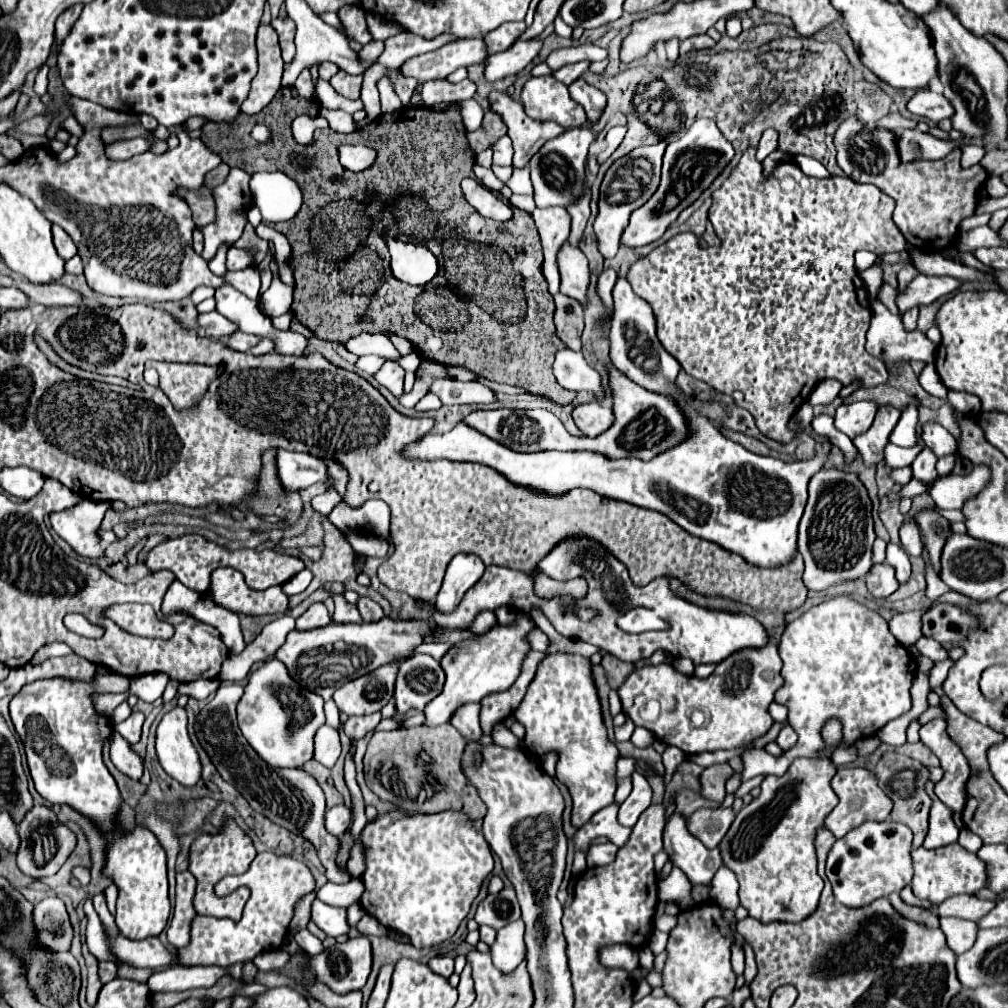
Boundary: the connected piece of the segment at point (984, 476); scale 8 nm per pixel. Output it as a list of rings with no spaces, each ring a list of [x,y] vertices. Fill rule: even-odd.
[[[975,466],[967,476],[947,476],[931,488],[933,502],[943,510],[963,510],[969,498],[975,498],[989,484],[989,466]]]

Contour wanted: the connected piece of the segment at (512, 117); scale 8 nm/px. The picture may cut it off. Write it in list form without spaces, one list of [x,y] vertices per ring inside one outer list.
[[[493,92],[491,94],[491,110],[499,112],[509,128],[507,136],[513,140],[513,166],[525,168],[531,156],[551,138],[561,136],[567,128],[555,122],[541,122],[533,120],[525,114],[523,106],[511,100],[507,94]]]

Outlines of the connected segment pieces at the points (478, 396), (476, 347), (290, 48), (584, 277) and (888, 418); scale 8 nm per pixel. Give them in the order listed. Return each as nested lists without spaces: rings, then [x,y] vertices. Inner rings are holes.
[[[433,378],[429,386],[443,404],[471,404],[471,402],[497,402],[495,392],[481,382],[459,382],[451,378]]]
[[[281,88],[279,94],[271,100],[271,104],[255,116],[237,114],[237,122],[233,130],[229,126],[217,126],[215,122],[207,122],[203,126],[201,140],[215,150],[223,162],[229,166],[239,166],[249,174],[257,170],[283,170],[289,178],[293,178],[303,192],[303,206],[297,212],[297,218],[279,224],[279,232],[289,236],[293,246],[293,270],[295,270],[295,292],[293,292],[293,312],[297,320],[313,330],[317,338],[341,342],[345,344],[353,336],[353,304],[361,304],[361,312],[365,312],[371,322],[363,326],[365,332],[381,332],[381,334],[397,334],[407,338],[413,348],[417,348],[425,358],[443,362],[443,364],[461,364],[479,376],[497,382],[519,386],[535,396],[549,398],[557,404],[571,404],[577,396],[571,390],[559,386],[553,378],[553,358],[557,350],[567,348],[561,338],[555,334],[553,310],[555,302],[547,290],[547,282],[541,274],[543,252],[535,222],[529,212],[513,208],[513,218],[507,222],[505,230],[497,230],[497,222],[483,218],[477,214],[467,200],[463,198],[459,182],[465,176],[473,176],[473,160],[475,154],[469,150],[465,138],[465,126],[461,118],[459,104],[449,104],[445,110],[435,110],[427,106],[417,108],[401,108],[393,114],[383,114],[369,122],[365,128],[355,130],[351,134],[341,134],[335,130],[327,130],[327,136],[313,140],[309,144],[309,152],[313,156],[313,168],[309,172],[299,172],[289,164],[289,154],[297,152],[297,142],[291,136],[291,122],[297,114],[315,114],[315,100],[305,100],[297,94],[295,88]],[[255,124],[271,126],[273,140],[257,142],[253,146],[251,130]],[[343,144],[365,144],[377,150],[377,162],[359,174],[353,174],[341,168],[337,158],[337,146]],[[335,174],[341,174],[343,180],[335,182]],[[331,204],[347,204],[345,210],[351,210],[353,216],[327,218],[327,206]],[[381,234],[403,240],[425,244],[439,260],[437,276],[425,286],[405,286],[401,280],[393,278],[389,268],[389,250],[385,242],[381,242]]]
[[[275,18],[271,26],[279,34],[279,46],[281,46],[281,58],[285,62],[291,62],[295,58],[295,23],[291,18]]]
[[[565,242],[565,246],[559,252],[559,272],[561,272],[561,294],[577,298],[577,302],[581,302],[585,308],[589,304],[587,300],[589,268],[583,252]]]
[[[881,406],[871,428],[865,434],[853,438],[853,444],[857,446],[857,452],[863,458],[865,466],[877,464],[879,460],[883,460],[883,448],[887,444],[887,438],[891,434],[893,426],[899,420],[899,414],[901,412],[895,410],[893,406]]]

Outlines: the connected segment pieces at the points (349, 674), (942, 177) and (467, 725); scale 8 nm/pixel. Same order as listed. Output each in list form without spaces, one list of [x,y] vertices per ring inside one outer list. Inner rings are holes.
[[[379,620],[379,622],[363,622],[363,624],[335,624],[315,628],[309,632],[291,630],[287,634],[285,644],[275,652],[275,658],[281,660],[289,676],[305,686],[307,690],[323,696],[323,700],[329,700],[333,692],[343,686],[345,682],[359,678],[363,674],[373,672],[375,668],[397,660],[407,658],[409,652],[421,644],[421,636],[429,632],[429,624],[425,620]]]
[[[849,118],[845,120],[839,130],[835,132],[835,146],[837,146],[837,164],[839,168],[851,178],[851,180],[859,180],[859,182],[867,182],[877,186],[881,192],[885,192],[887,196],[891,196],[897,206],[895,206],[895,224],[901,228],[901,232],[905,234],[905,238],[909,238],[909,244],[927,252],[935,252],[941,250],[945,246],[953,246],[957,240],[957,230],[959,230],[959,222],[967,216],[975,214],[977,208],[977,192],[983,188],[985,180],[987,180],[987,172],[977,164],[969,170],[963,170],[959,166],[961,160],[961,150],[955,148],[951,150],[943,160],[923,160],[923,162],[915,162],[909,166],[901,166],[899,154],[897,154],[897,146],[895,146],[895,134],[893,132],[879,132],[879,130],[867,130],[861,122]]]
[[[465,704],[451,718],[451,724],[461,732],[465,742],[479,742],[483,736],[479,726],[479,712],[481,712],[479,704]]]

